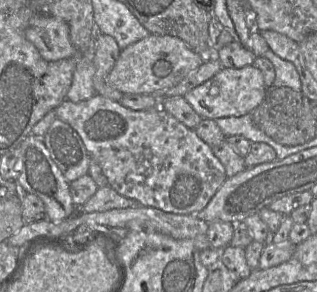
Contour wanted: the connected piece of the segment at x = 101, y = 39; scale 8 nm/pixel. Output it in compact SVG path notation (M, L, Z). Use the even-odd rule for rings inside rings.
M96 32L94 40L93 64L95 74L93 76L93 86L96 95L100 94L113 101L119 102L123 93L107 84L107 77L119 58L121 49L115 39L109 35Z

